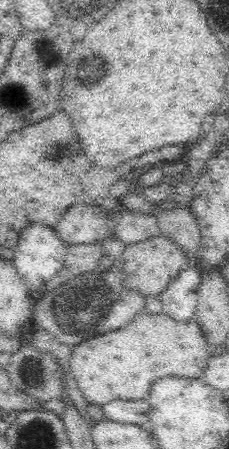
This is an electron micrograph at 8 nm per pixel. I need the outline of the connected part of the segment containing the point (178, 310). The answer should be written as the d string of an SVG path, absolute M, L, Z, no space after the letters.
M194 264L184 267L179 275L161 293L162 313L184 323L188 317L195 317L197 299L201 283L201 269Z

